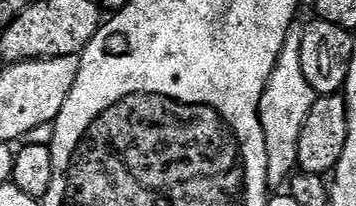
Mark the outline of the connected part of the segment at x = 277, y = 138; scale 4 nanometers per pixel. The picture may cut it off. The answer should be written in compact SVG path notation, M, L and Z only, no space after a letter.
M293 26L273 66L273 74L269 74L269 82L261 94L259 103L259 121L261 130L265 134L265 150L267 151L267 186L271 190L282 189L279 187L282 184L284 187L296 171L297 142L301 138L301 126L305 126L305 118L309 118L309 110L317 95L305 78L305 70L301 70L302 41L303 28Z

